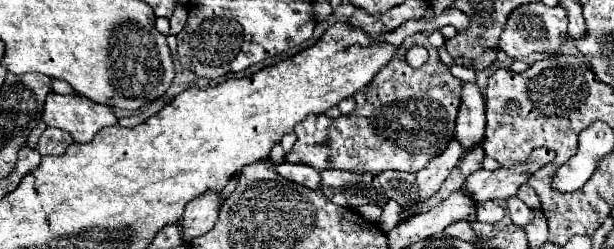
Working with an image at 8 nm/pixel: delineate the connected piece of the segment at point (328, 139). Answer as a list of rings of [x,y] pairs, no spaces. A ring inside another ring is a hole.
[[[414,34],[408,36],[402,46],[396,50],[396,56],[386,64],[374,78],[372,82],[362,88],[360,92],[354,94],[356,108],[354,112],[338,118],[328,118],[324,114],[310,114],[306,116],[296,128],[296,144],[290,154],[286,154],[286,162],[292,164],[310,164],[312,168],[318,170],[346,170],[354,174],[362,172],[382,172],[382,170],[404,170],[416,174],[418,170],[426,168],[426,164],[434,158],[440,156],[446,150],[446,144],[454,138],[454,126],[456,126],[456,114],[462,102],[462,82],[454,78],[448,70],[446,64],[440,62],[436,48],[428,42],[424,34]],[[414,44],[424,46],[430,54],[428,62],[420,68],[410,68],[406,62],[406,50],[412,48]]]

